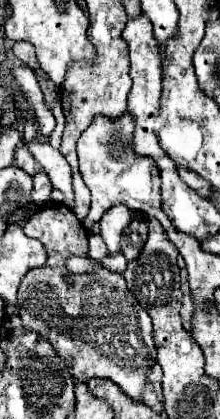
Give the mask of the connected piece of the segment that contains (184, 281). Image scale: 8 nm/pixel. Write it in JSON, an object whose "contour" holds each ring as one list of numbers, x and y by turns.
{"contour":[[185,268,180,269,180,278,182,292,180,314,182,324,185,327,185,331,191,331,191,319,193,319,193,313,195,313,195,303,193,303,193,297,191,297,191,291,189,291,188,274]]}

